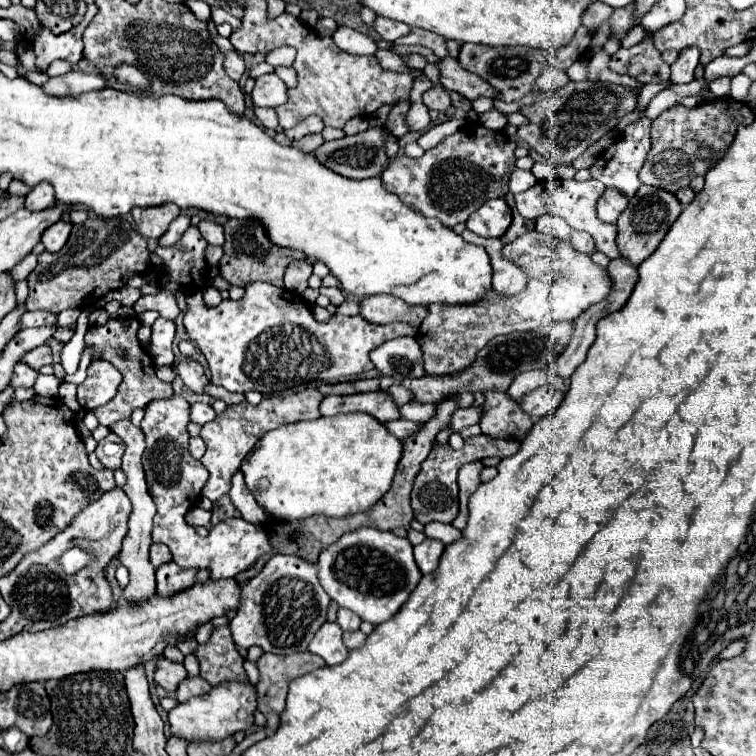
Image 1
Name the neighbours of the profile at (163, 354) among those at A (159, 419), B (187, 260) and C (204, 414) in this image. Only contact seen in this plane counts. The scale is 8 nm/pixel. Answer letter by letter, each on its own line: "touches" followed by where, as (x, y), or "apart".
A: apart
B: touches (167, 318)
C: apart

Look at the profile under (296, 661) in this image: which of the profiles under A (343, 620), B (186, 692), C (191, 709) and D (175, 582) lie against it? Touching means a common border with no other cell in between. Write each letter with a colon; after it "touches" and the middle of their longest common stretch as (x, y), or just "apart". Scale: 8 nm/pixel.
A: apart
B: apart
C: touches (255, 697)
D: apart

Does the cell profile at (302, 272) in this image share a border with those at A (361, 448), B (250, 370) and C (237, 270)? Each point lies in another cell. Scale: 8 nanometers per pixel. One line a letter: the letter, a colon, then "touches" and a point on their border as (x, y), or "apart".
A: apart
B: touches (291, 290)
C: touches (285, 269)

